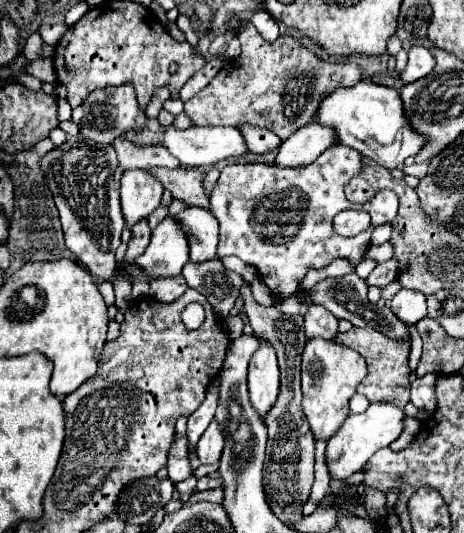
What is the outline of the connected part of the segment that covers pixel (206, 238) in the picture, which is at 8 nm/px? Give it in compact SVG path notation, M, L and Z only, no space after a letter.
M189 206L185 212L177 214L175 218L181 220L185 234L193 236L193 240L189 240L191 262L205 262L217 258L219 228L213 214L209 214L205 208Z

